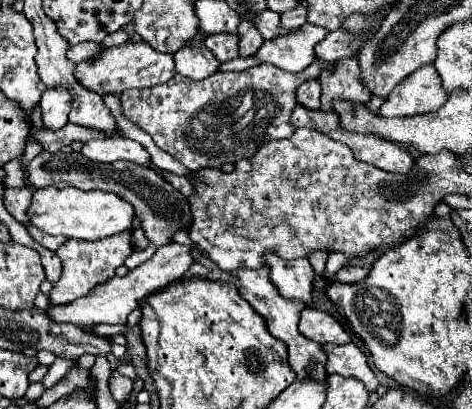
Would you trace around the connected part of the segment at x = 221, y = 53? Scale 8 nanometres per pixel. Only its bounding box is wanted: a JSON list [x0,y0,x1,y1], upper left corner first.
[205,33,239,61]

